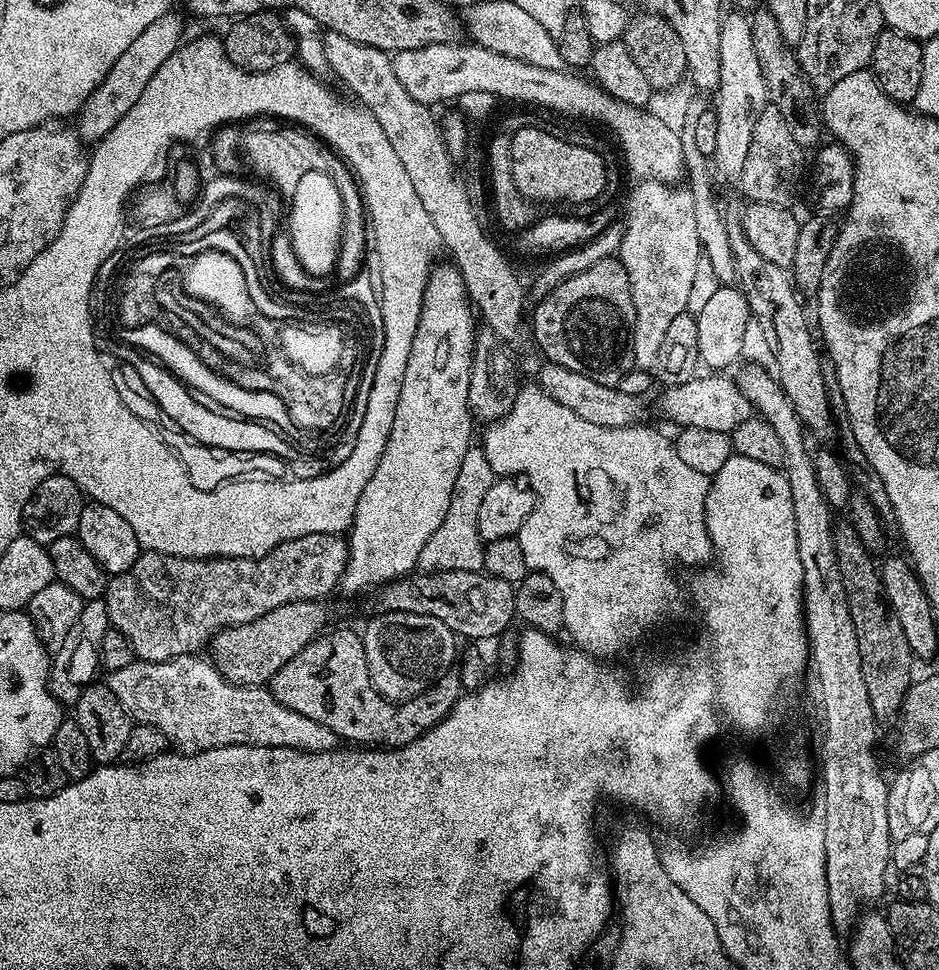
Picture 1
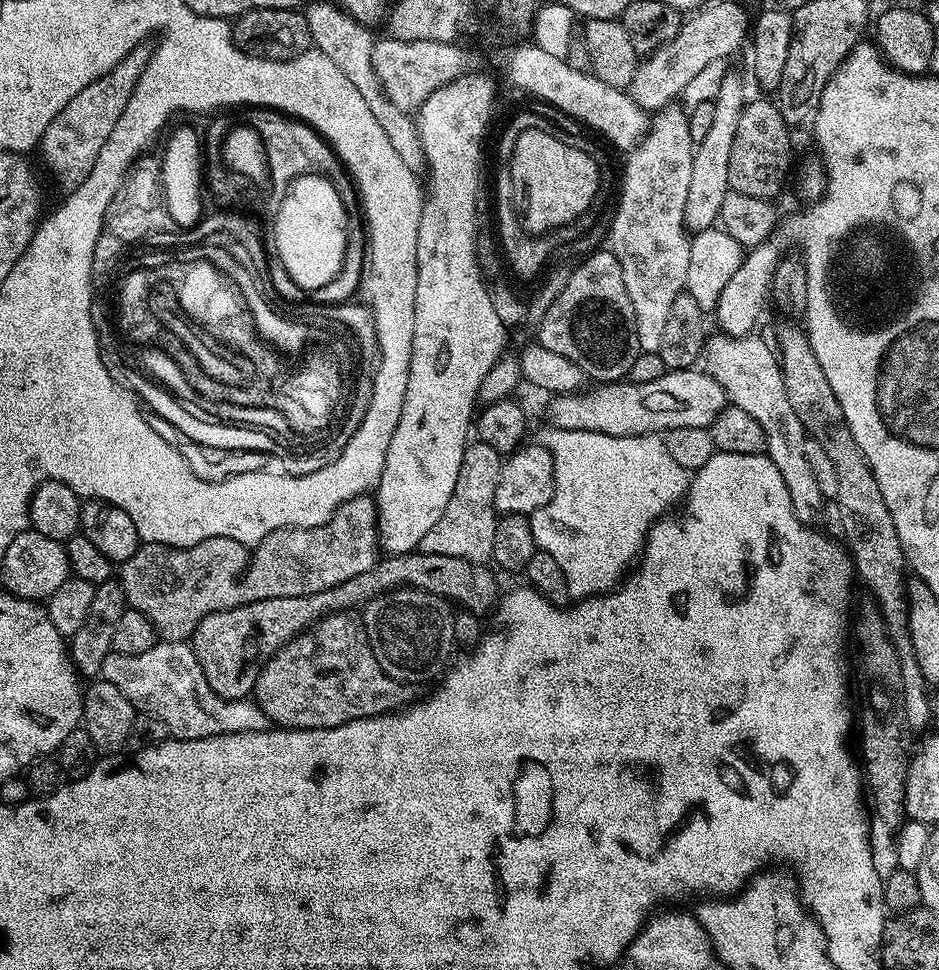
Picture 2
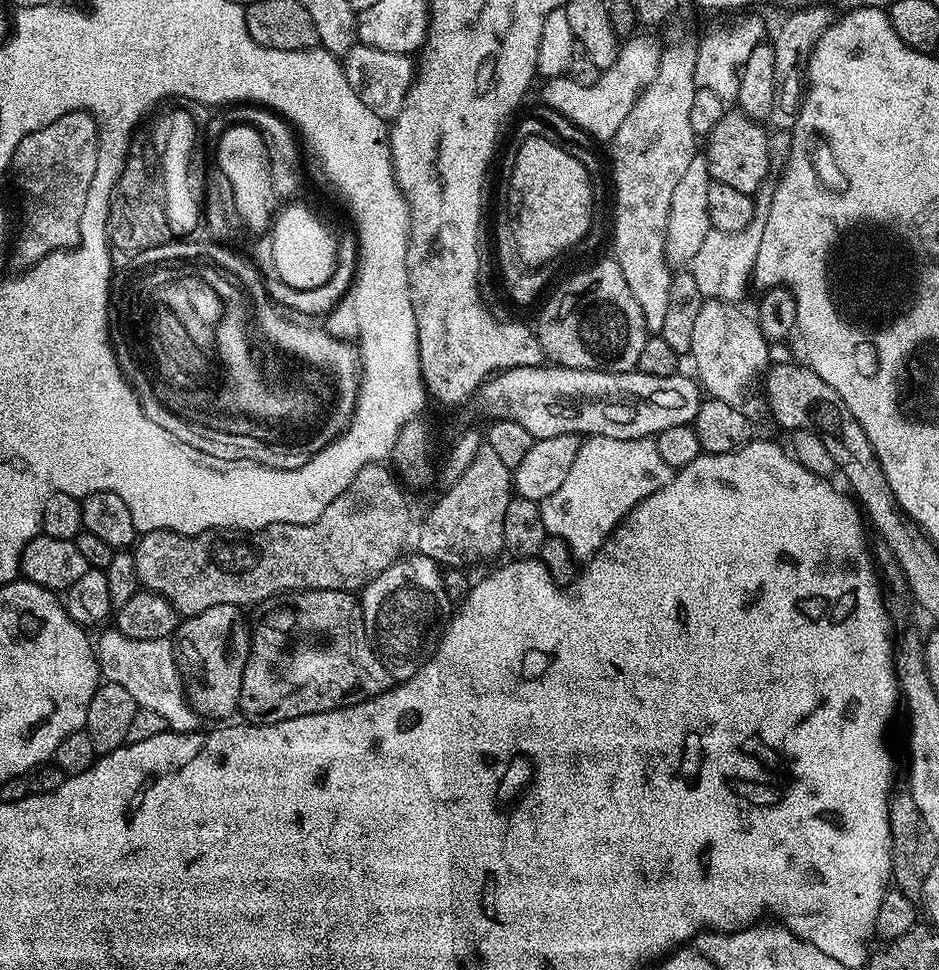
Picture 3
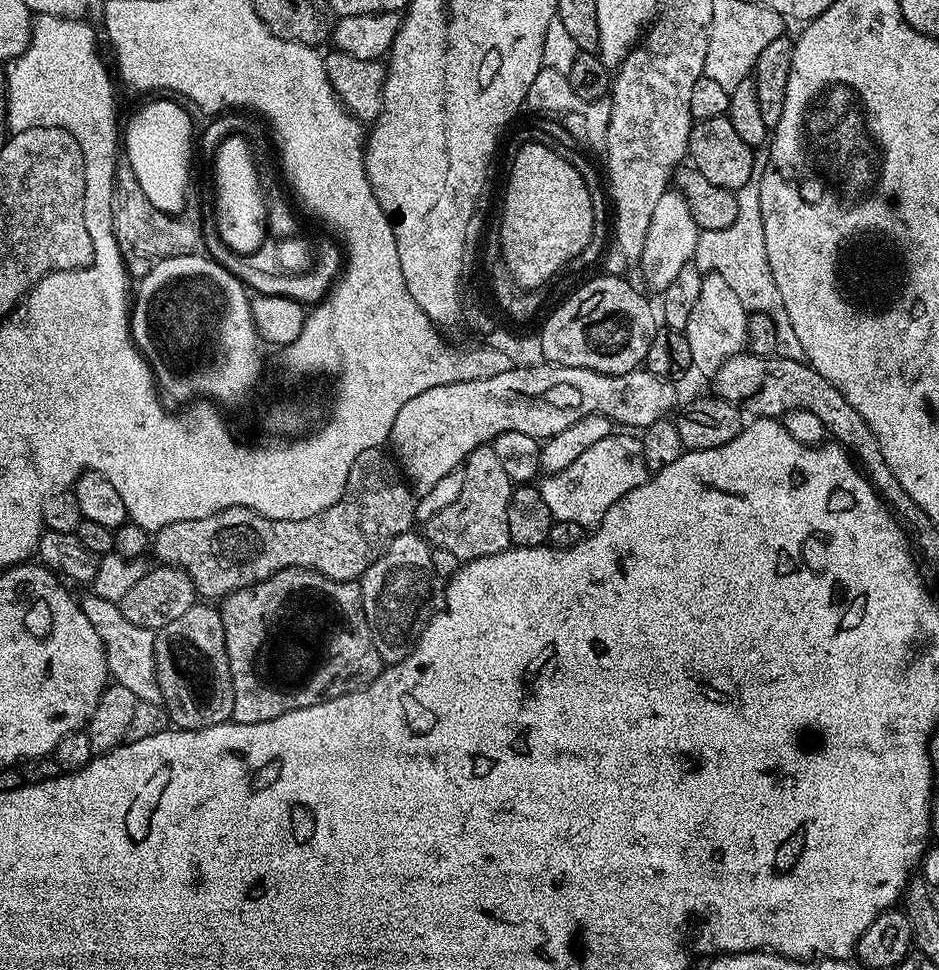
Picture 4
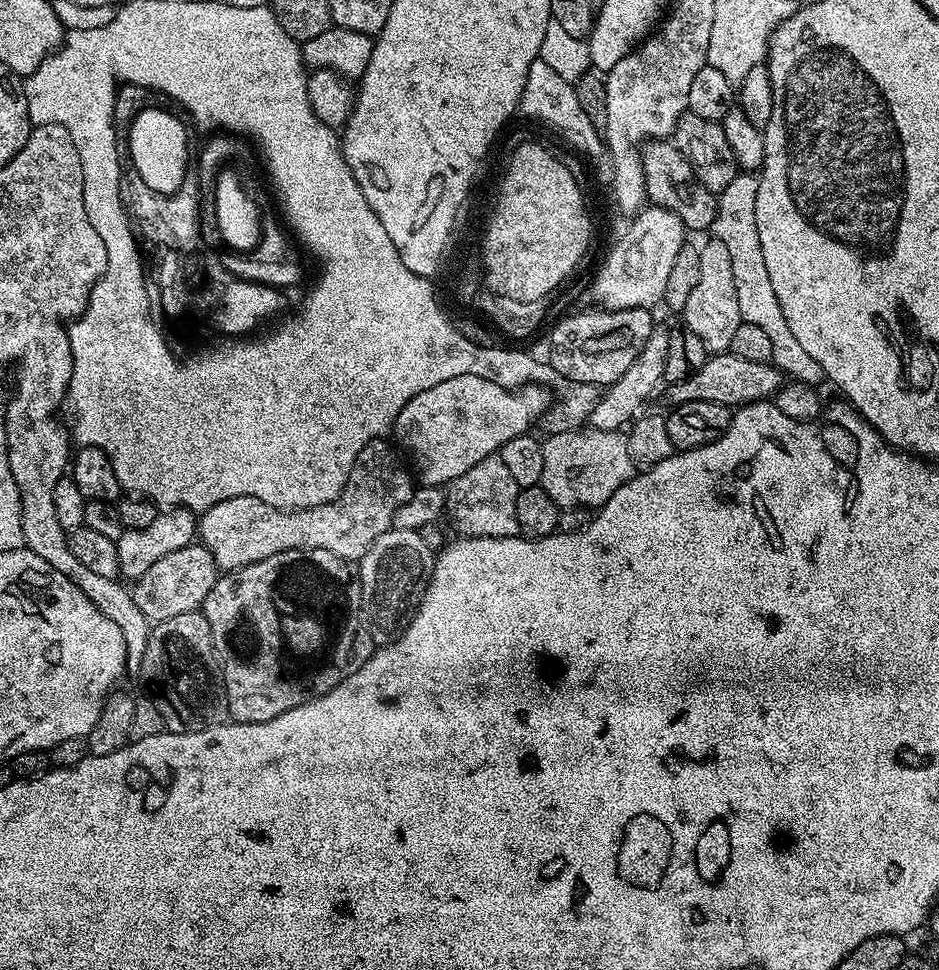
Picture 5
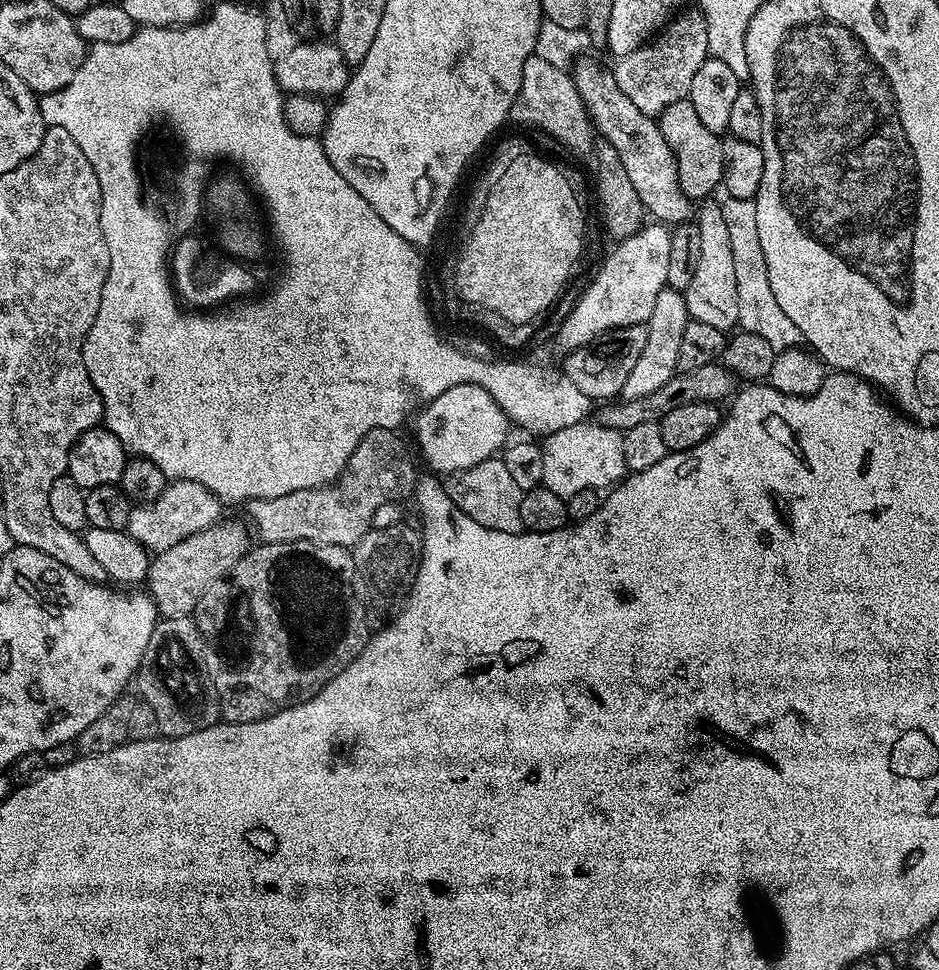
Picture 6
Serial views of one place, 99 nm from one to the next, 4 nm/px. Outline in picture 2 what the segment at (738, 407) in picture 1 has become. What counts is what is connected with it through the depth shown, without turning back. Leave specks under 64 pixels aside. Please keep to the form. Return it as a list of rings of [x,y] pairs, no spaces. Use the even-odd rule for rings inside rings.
[[[668,370],[655,382],[600,382],[578,392],[551,397],[547,423],[562,430],[590,430],[611,436],[651,436],[678,426],[711,429],[728,396],[704,370]]]

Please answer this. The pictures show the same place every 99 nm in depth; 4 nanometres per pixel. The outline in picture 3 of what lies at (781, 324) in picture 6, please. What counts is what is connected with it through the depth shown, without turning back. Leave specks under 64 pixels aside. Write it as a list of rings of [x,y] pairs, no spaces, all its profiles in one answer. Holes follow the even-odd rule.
[[[765,182],[754,193],[756,202],[756,217],[746,226],[746,230],[737,232],[710,231],[706,234],[702,247],[698,254],[694,254],[690,271],[694,282],[698,282],[698,290],[705,298],[710,300],[727,300],[729,302],[740,302],[744,291],[748,288],[748,282],[753,279],[752,271],[754,262],[758,258],[758,246],[762,243],[762,230],[770,210],[772,201],[773,185]]]

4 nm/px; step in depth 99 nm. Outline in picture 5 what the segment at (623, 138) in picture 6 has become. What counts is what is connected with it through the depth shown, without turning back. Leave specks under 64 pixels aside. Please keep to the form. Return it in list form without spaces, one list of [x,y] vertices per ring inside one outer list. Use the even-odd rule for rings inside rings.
[[[667,139],[647,141],[640,148],[640,161],[646,182],[646,197],[655,207],[674,213],[689,233],[704,232],[707,228],[709,231],[715,225],[717,193],[706,190],[706,186],[698,182],[690,162],[686,162],[675,143]]]

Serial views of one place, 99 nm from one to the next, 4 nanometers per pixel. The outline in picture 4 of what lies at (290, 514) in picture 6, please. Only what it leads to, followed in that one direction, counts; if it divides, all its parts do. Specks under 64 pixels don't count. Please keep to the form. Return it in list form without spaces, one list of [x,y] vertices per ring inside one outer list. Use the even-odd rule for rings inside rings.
[[[383,447],[362,450],[362,454],[354,458],[342,498],[338,498],[334,506],[322,510],[322,514],[297,520],[271,520],[250,508],[227,508],[206,518],[170,522],[155,533],[150,544],[151,551],[156,551],[160,559],[157,561],[161,565],[181,568],[191,578],[197,593],[208,602],[219,601],[234,590],[262,582],[287,568],[309,568],[331,580],[359,581],[365,570],[380,557],[385,546],[409,531],[416,520],[417,497],[402,475],[397,461],[384,451]]]

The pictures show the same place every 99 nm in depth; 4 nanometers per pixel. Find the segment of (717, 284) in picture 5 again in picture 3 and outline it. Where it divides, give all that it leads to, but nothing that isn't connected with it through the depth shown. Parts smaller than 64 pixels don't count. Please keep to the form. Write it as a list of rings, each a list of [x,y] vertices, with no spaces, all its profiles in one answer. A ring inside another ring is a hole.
[[[705,299],[702,310],[698,310],[698,319],[694,322],[694,335],[690,346],[692,347],[690,359],[696,367],[694,376],[701,389],[711,399],[721,400],[735,408],[744,408],[747,400],[752,396],[752,383],[755,380],[757,383],[761,379],[762,373],[770,364],[770,359],[768,360],[770,345],[755,319],[749,313],[747,316],[735,303],[727,300]]]

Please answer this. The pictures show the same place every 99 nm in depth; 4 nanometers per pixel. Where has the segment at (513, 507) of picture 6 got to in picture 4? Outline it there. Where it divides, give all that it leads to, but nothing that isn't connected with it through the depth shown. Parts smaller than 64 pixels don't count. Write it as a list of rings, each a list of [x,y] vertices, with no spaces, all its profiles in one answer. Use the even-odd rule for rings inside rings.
[[[491,444],[473,450],[462,467],[464,477],[458,499],[426,521],[422,529],[424,539],[433,549],[449,552],[456,562],[505,552],[512,544],[510,525],[506,523],[506,506],[510,506],[510,494],[514,487],[511,478],[495,456]]]

